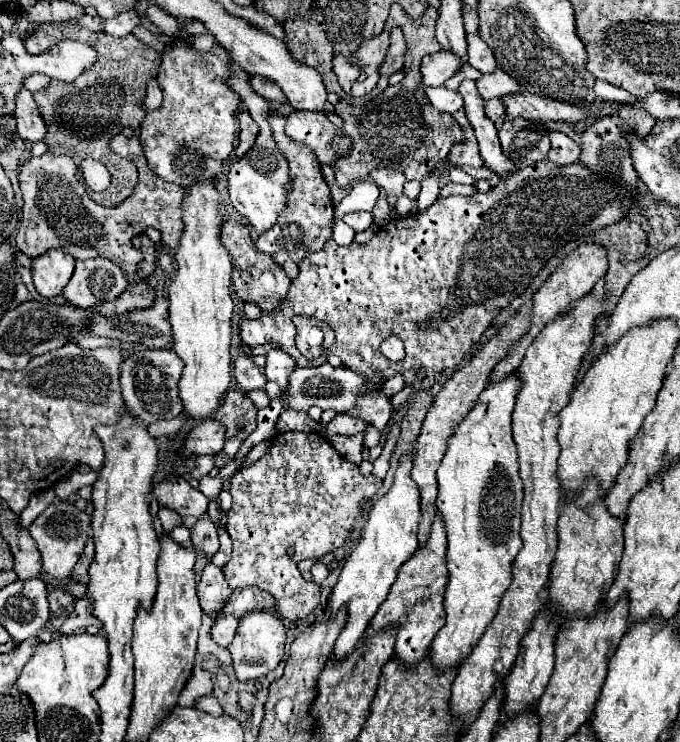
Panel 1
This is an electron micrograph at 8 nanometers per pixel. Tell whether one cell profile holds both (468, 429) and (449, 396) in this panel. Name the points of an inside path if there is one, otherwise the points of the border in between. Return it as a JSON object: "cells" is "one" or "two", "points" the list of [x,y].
{"cells":"two","points":[[436,502],[438,494],[436,473],[445,457],[449,440],[452,439],[457,426],[463,421],[463,418],[477,405],[481,392],[488,385]]}

